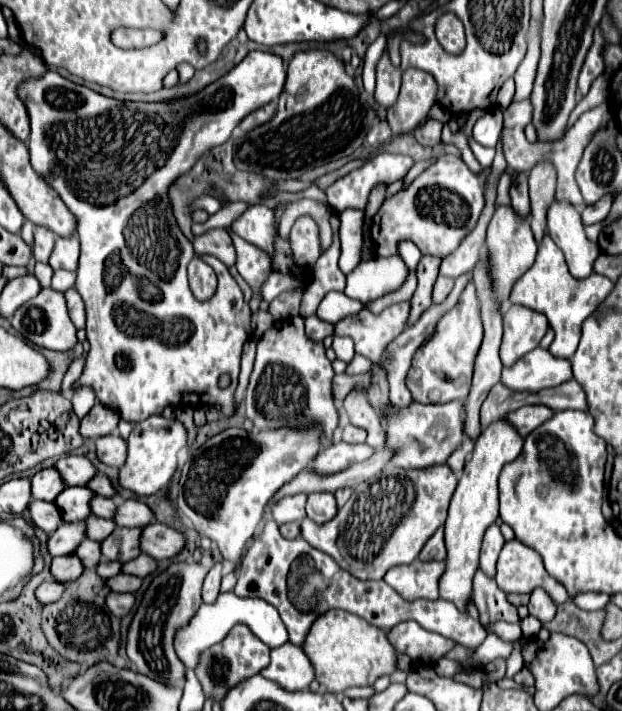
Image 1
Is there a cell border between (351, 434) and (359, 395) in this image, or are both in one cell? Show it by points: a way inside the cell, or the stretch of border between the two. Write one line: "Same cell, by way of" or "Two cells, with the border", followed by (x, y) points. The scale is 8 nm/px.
Two cells, with the border (348, 422), (351, 422), (353, 425), (356, 425), (357, 427), (367, 430), (368, 437), (366, 442)

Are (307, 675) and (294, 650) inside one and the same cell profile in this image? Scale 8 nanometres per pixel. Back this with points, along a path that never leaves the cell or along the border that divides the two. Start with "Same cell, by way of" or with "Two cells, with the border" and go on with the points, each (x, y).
Same cell, by way of (299, 663)

